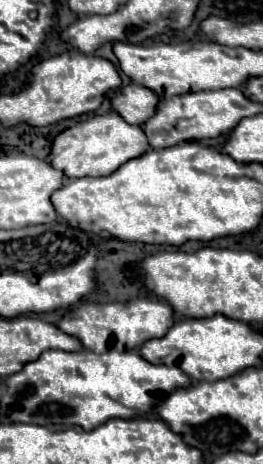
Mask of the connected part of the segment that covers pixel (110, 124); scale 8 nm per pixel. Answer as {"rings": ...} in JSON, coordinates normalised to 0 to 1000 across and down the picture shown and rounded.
{"rings":[[[445,241],[414,246],[369,246],[346,250],[293,272],[232,284],[194,319],[194,353],[247,371],[262,384],[316,384],[316,379],[414,379],[475,349],[529,341],[551,332],[551,323],[574,323],[559,293],[536,272],[483,267]]]}

